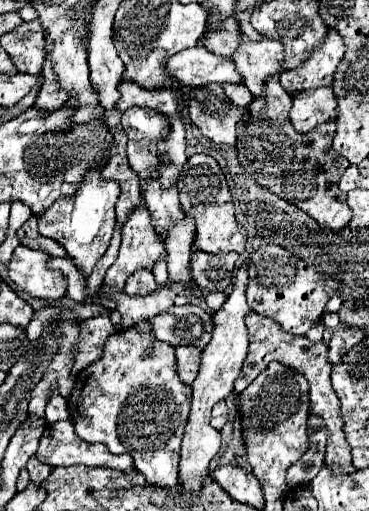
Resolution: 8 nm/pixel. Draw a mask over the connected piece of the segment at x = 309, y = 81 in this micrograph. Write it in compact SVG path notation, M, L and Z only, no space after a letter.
M329 29L323 43L309 55L307 61L291 71L281 73L281 85L287 93L331 85L333 73L337 69L337 63L343 59L343 53L343 37L335 29Z

